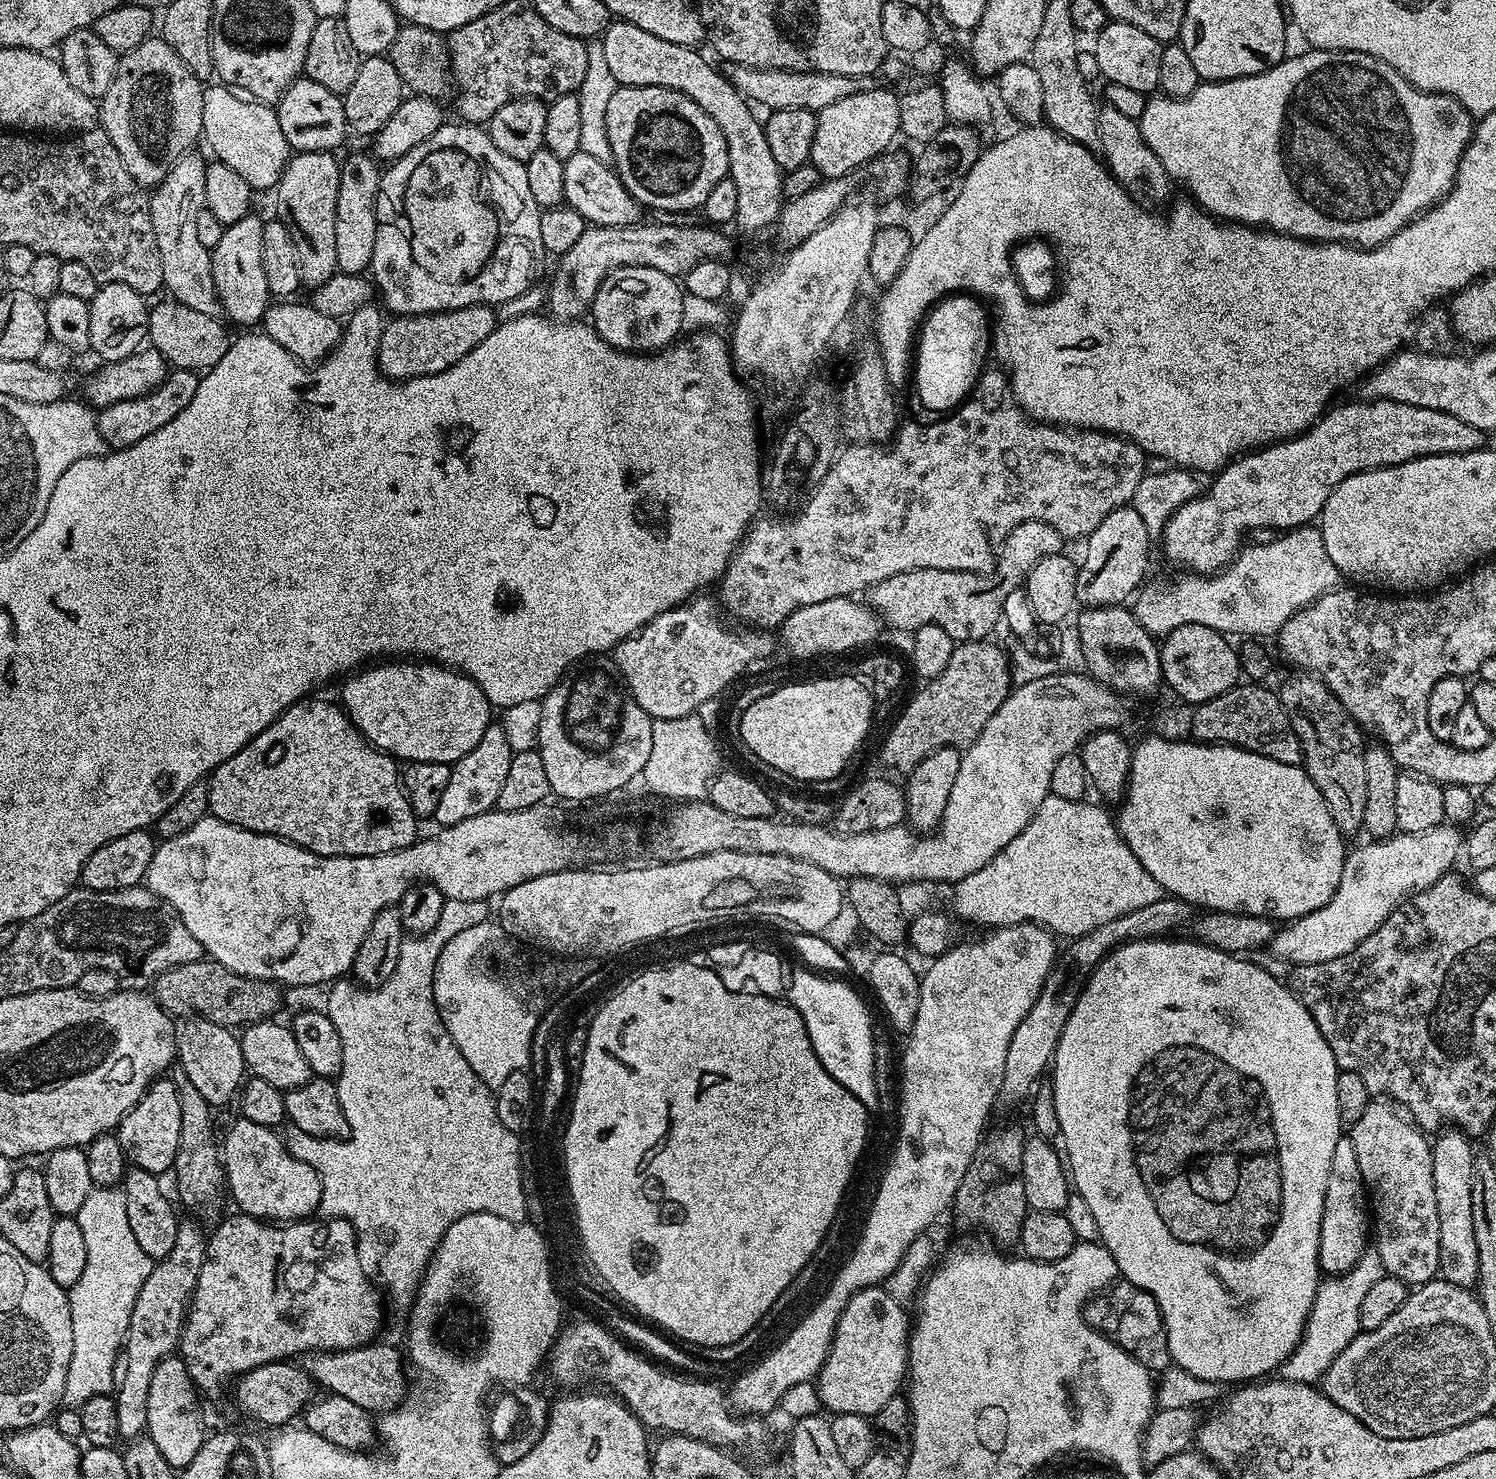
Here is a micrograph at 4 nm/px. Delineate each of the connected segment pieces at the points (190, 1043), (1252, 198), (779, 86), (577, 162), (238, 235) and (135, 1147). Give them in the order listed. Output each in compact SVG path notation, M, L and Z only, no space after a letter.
M188 1018L183 1024L177 1033L177 1061L182 1064L181 1073L213 1108L226 1105L239 1093L246 1076L239 1037L231 1029L209 1020Z
M1307 51L1301 56L1289 55L1257 76L1201 82L1188 97L1176 99L1163 94L1153 95L1145 103L1140 115L1140 133L1146 146L1154 150L1154 154L1162 162L1165 173L1175 183L1177 180L1178 183L1192 188L1193 194L1200 196L1202 203L1208 204L1204 205L1207 211L1215 214L1221 221L1253 222L1265 229L1294 236L1305 242L1339 242L1373 249L1377 244L1384 244L1395 232L1401 232L1421 212L1439 204L1447 196L1456 177L1464 148L1472 141L1474 117L1453 96L1444 96L1441 92L1421 92L1406 78L1402 78L1398 70L1370 54Z
M732 64L730 70L731 82L741 96L753 105L761 104L764 110L805 108L817 113L830 106L830 102L838 102L842 97L859 92L862 88L859 79L825 72L786 72L782 68L751 68L745 64Z
M580 151L564 161L564 204L578 210L582 218L598 228L630 228L641 223L642 206L628 193L615 167Z
M256 214L244 216L238 223L227 225L222 242L211 249L216 295L223 311L228 311L229 318L238 324L259 325L270 307L270 293L262 260L264 226L265 221L259 220Z
M157 1078L153 1080L147 1092L134 1107L124 1115L118 1125L120 1145L124 1147L124 1155L135 1167L164 1174L176 1162L178 1134L182 1134L182 1106L180 1094L176 1091L175 1079Z

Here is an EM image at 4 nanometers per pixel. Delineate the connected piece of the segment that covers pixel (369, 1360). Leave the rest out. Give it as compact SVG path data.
M373 1342L360 1348L336 1349L334 1352L305 1353L301 1357L300 1366L319 1387L321 1385L326 1388L324 1390L327 1393L346 1398L347 1401L352 1402L369 1414L395 1412L403 1405L408 1393L408 1386L406 1386L406 1378L404 1376L404 1364L406 1368L406 1362L401 1349L399 1351L390 1344L380 1343Z

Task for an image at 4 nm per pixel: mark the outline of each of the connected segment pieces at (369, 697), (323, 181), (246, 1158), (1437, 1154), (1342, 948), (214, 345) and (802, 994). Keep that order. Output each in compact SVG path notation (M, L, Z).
M435 662L380 663L349 675L338 697L368 743L400 762L453 765L482 742L493 709L470 677Z
M296 152L288 161L288 167L274 189L276 200L280 203L279 215L288 225L294 242L298 245L298 258L302 258L302 278L309 289L315 290L338 272L336 266L336 246L334 242L334 222L340 193L341 161L335 160L332 152Z
M243 1116L237 1117L237 1121L231 1126L225 1140L223 1137L222 1159L225 1163L226 1184L228 1190L231 1190L233 1198L239 1206L237 1209L243 1215L252 1216L256 1219L263 1219L270 1222L298 1222L308 1218L304 1212L302 1212L302 1219L299 1214L294 1214L294 1212L290 1212L290 1214L280 1214L280 1212L278 1212L278 1206L280 1206L280 1204L292 1204L292 1210L294 1210L294 1204L296 1204L296 1194L302 1194L302 1190L321 1190L321 1178L308 1163L306 1163L304 1160L295 1159L291 1154L289 1154L289 1152L287 1152L287 1149L284 1147L281 1135L277 1133L275 1129L258 1126L257 1123L250 1122L249 1119L246 1119Z
M1452 1126L1441 1131L1431 1141L1434 1170L1434 1198L1438 1202L1438 1246L1440 1247L1439 1275L1459 1288L1471 1289L1478 1274L1478 1248L1474 1242L1472 1218L1472 1152L1473 1141L1459 1128Z
M1443 824L1418 833L1395 833L1389 837L1372 840L1345 855L1342 877L1334 895L1326 907L1320 907L1310 915L1300 916L1296 921L1277 929L1268 945L1269 952L1291 965L1313 964L1332 961L1342 957L1367 938L1382 921L1396 910L1408 897L1427 889L1445 875L1462 852L1462 834L1455 825Z
M167 302L168 304L160 304L157 308L153 307L148 314L148 340L151 347L156 348L164 359L167 360L175 369L178 370L211 370L218 362L222 362L222 358L226 358L230 347L230 339L228 340L228 332L219 324L219 319L210 314L202 314L198 310L190 310L190 306L185 304L177 304L175 302Z
M792 963L790 966L790 998L780 1008L788 1008L788 1012L796 1012L796 1020L800 1020L800 1028L804 1028L804 1040L808 1040L808 1052L816 1056L816 1064L820 1064L820 1072L844 1092L844 1096L852 1096L856 1104L860 1104L860 1112L875 1113L876 1108L876 1044L872 1041L872 1016L864 1005L864 1000L843 979L829 978L817 974L804 966Z

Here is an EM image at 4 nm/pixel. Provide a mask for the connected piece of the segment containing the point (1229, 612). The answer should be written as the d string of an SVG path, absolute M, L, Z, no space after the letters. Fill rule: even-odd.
M1301 526L1277 536L1280 536L1277 540L1268 540L1265 544L1241 547L1232 557L1231 563L1215 574L1180 574L1173 584L1168 584L1165 588L1145 587L1135 597L1136 619L1145 630L1153 634L1167 634L1183 624L1201 624L1225 634L1237 632L1240 638L1275 637L1281 626L1297 610L1308 607L1323 592L1331 592L1342 580L1340 571L1336 569L1334 562L1330 562L1330 554L1326 554L1319 527Z

